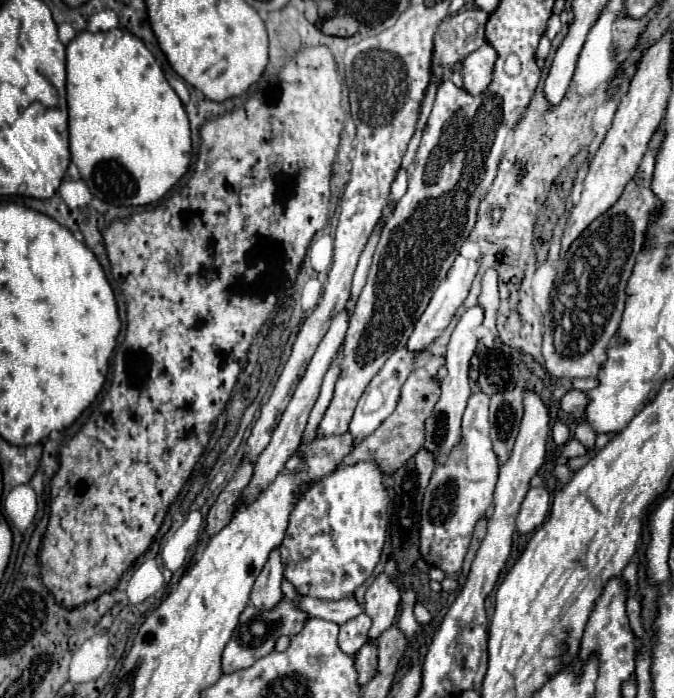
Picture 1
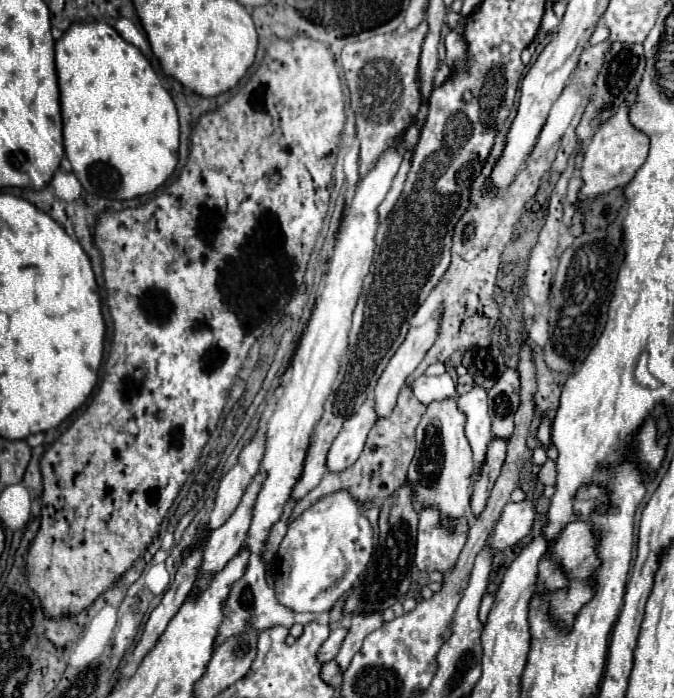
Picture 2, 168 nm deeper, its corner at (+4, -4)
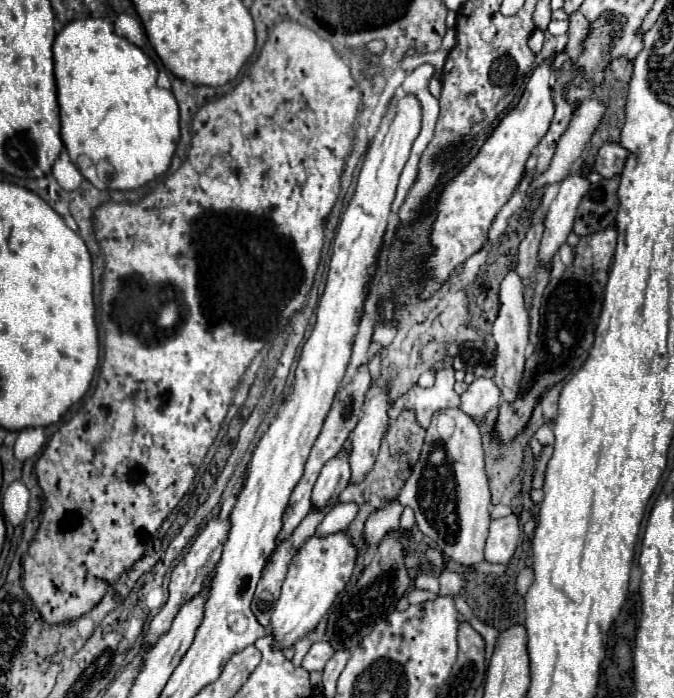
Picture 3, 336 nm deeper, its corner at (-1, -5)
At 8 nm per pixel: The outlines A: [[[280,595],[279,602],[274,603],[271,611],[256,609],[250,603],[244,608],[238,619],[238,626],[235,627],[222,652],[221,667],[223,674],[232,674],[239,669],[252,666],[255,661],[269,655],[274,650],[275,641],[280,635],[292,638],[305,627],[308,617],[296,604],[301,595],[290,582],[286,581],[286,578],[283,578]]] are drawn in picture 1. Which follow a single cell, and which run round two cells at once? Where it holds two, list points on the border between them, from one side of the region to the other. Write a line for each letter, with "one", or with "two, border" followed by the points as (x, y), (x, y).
A: one

